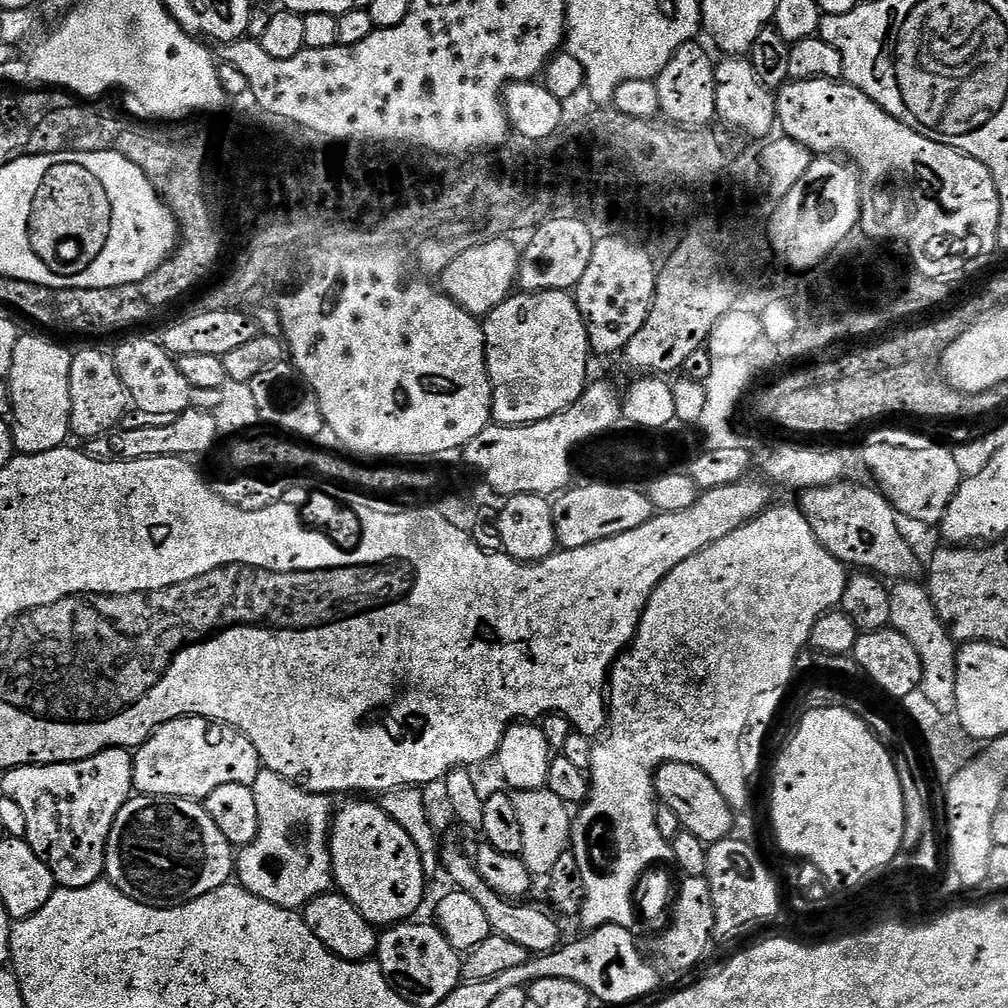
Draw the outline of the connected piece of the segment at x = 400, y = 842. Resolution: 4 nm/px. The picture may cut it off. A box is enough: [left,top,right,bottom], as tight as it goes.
[330,798,424,926]

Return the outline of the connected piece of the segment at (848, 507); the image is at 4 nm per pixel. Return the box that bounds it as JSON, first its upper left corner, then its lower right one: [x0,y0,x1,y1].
[798,482,922,582]

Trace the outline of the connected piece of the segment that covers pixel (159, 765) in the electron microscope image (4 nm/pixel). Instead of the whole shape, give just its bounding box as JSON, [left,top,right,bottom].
[134,716,262,802]

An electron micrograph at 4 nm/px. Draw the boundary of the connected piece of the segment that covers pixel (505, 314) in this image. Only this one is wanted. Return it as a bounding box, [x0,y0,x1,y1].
[482,291,590,426]

